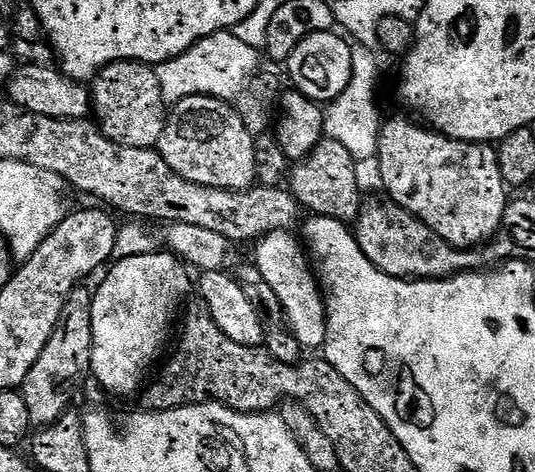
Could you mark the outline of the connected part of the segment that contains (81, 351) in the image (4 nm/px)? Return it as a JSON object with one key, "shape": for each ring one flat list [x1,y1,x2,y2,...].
{"shape":[[80,286,72,290,69,298,65,302,65,310,61,310,61,318,49,338,45,342,45,350,41,350,41,355,37,357,37,362,33,362,33,370,25,374,25,382,21,386,21,391,25,402,29,405,29,416,32,425,46,426,57,422,72,407,71,399,75,396,75,391,82,386,91,376,91,351,93,350,93,292,87,286]]}

